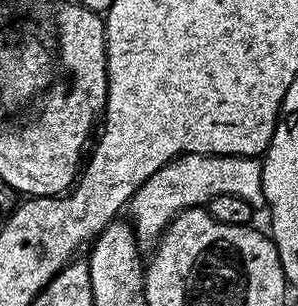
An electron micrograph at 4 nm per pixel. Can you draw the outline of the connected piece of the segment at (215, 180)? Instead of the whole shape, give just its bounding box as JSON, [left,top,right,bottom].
[129,153,266,251]

